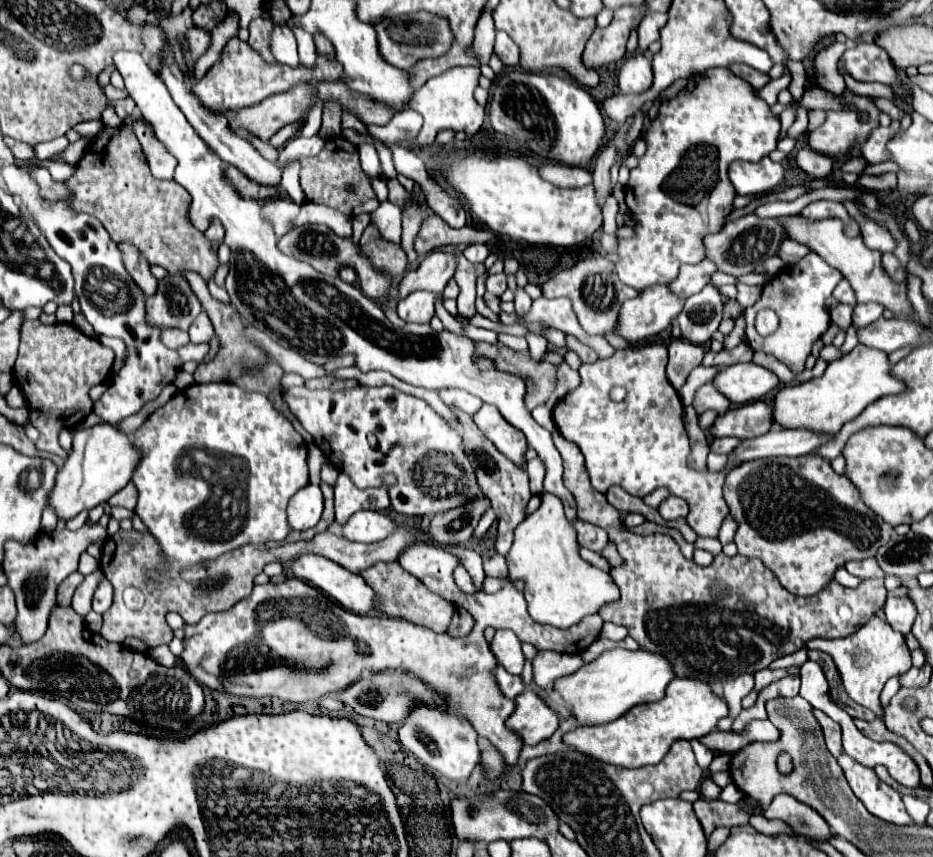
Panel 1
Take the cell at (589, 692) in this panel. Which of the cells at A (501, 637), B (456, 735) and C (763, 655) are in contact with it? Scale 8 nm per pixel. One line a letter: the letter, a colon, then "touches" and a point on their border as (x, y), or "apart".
A: apart
B: apart
C: touches (661, 655)

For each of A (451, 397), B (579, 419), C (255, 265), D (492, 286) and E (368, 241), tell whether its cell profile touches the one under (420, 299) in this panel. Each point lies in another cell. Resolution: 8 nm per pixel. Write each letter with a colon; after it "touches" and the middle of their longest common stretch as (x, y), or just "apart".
A: apart
B: apart
C: touches (418, 323)
D: apart
E: apart

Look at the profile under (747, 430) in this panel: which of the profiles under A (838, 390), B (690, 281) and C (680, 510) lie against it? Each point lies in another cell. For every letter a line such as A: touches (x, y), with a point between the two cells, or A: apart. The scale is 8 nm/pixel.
A: touches (773, 415)
B: apart
C: apart

